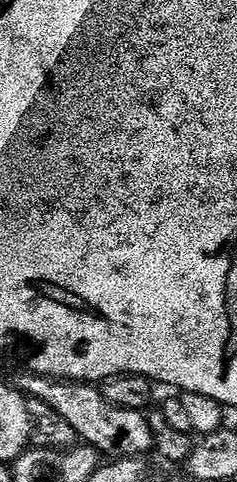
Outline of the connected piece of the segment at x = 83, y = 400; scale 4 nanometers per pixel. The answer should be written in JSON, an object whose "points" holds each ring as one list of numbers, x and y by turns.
{"points":[[30,373,20,374,18,390,22,391,24,396,31,399,40,399,45,401,45,405,49,405,49,409,53,409,56,413,61,413,61,417,65,417,65,421,69,421,69,425,73,425,76,436,86,446,98,449,100,456,116,459,138,459,151,455,154,448,153,431,150,429,150,421,143,411,131,411,129,408,116,406,114,402,108,402,103,396,102,390,98,386,89,383,73,383,61,379,46,379,43,375,32,375]]}

